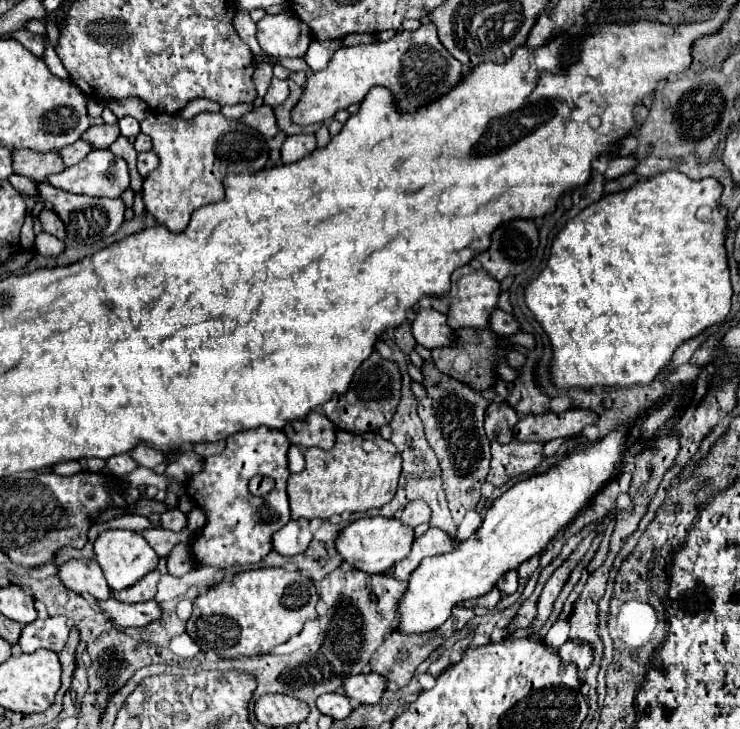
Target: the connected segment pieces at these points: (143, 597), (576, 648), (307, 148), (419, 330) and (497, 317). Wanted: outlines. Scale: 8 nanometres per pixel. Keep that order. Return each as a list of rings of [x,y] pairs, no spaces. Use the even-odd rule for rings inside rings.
[[[154,569],[150,571],[148,575],[144,575],[140,581],[136,581],[134,585],[130,585],[128,589],[122,589],[122,591],[116,591],[114,597],[118,601],[124,601],[124,603],[140,603],[140,601],[150,601],[154,595],[156,595],[156,583],[160,579],[160,571]]]
[[[566,641],[558,649],[558,657],[562,663],[574,663],[580,673],[592,665],[592,647],[584,641]]]
[[[292,135],[286,137],[284,145],[282,145],[282,161],[284,163],[294,163],[298,159],[302,159],[304,155],[312,153],[316,149],[316,137],[314,135]]]
[[[418,309],[416,319],[412,321],[412,335],[416,343],[426,349],[448,345],[448,341],[452,341],[452,329],[446,323],[446,315],[434,309]]]
[[[494,309],[492,313],[490,313],[490,329],[494,331],[494,333],[502,333],[502,335],[512,335],[512,333],[518,333],[518,323],[516,323],[516,319],[510,315],[510,313],[506,313],[506,311],[502,311],[502,309]]]

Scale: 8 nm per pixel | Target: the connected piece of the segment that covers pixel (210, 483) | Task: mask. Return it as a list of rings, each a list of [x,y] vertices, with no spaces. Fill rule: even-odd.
[[[256,427],[248,431],[240,431],[232,437],[226,439],[226,449],[220,455],[206,457],[204,467],[200,473],[192,475],[186,481],[186,493],[194,499],[196,507],[206,515],[204,527],[194,533],[190,547],[196,557],[198,567],[218,567],[218,569],[228,569],[232,565],[254,565],[262,561],[270,551],[272,551],[272,535],[282,529],[290,521],[290,507],[288,507],[288,497],[286,497],[286,481],[290,477],[288,471],[288,447],[290,441],[280,429],[268,429],[268,427]],[[254,475],[266,475],[276,481],[276,487],[264,495],[256,497],[248,491],[248,481]]]

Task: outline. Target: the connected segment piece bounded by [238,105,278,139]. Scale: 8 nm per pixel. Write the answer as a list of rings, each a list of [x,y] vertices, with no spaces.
[[[262,105],[262,107],[258,107],[258,109],[252,109],[252,111],[246,113],[244,117],[240,117],[238,121],[240,121],[242,125],[248,125],[248,127],[260,131],[266,139],[272,139],[272,137],[278,133],[274,111],[272,111],[272,107],[268,107],[268,105]]]

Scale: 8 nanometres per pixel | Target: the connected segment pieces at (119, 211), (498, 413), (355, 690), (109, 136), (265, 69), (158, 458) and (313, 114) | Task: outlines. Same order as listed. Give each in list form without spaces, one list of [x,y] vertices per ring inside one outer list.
[[[42,181],[36,185],[38,189],[38,197],[42,197],[44,201],[52,203],[52,209],[58,213],[58,217],[64,221],[66,225],[66,233],[68,239],[82,243],[82,245],[92,245],[96,241],[102,241],[104,237],[110,237],[112,233],[116,233],[116,229],[122,225],[124,221],[124,203],[122,199],[108,199],[108,197],[84,197],[84,195],[72,195],[68,191],[56,189],[52,185],[48,185],[48,181]]]
[[[490,403],[486,409],[486,419],[484,419],[484,431],[490,441],[500,441],[508,443],[512,441],[512,425],[516,425],[518,415],[508,403]]]
[[[366,673],[366,675],[348,677],[342,687],[348,699],[354,699],[362,705],[374,705],[380,701],[386,689],[386,681],[378,673]]]
[[[92,125],[86,133],[84,133],[84,141],[88,141],[92,145],[92,149],[108,149],[114,139],[120,135],[118,131],[118,125]]]
[[[258,65],[254,75],[252,75],[252,81],[254,81],[256,91],[258,91],[258,97],[266,95],[270,79],[272,79],[272,67],[270,65]]]
[[[136,445],[134,449],[128,451],[128,455],[140,465],[140,467],[146,467],[146,469],[156,469],[160,463],[164,463],[164,455],[148,445]]]
[[[432,23],[420,25],[416,31],[400,31],[390,41],[376,41],[368,45],[340,47],[326,69],[308,75],[304,91],[298,103],[292,107],[292,123],[312,125],[332,119],[336,111],[348,109],[354,103],[362,103],[366,93],[374,85],[386,87],[394,101],[398,113],[412,113],[424,105],[434,103],[454,89],[462,79],[462,65],[456,61],[440,43],[436,27]]]

